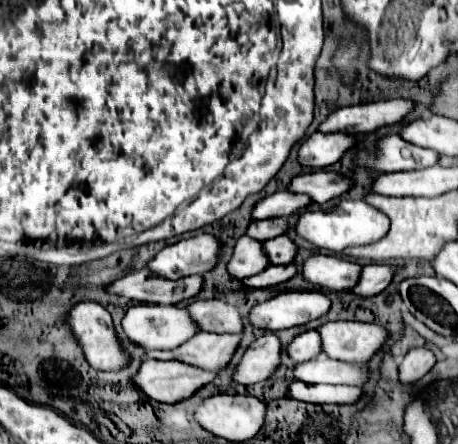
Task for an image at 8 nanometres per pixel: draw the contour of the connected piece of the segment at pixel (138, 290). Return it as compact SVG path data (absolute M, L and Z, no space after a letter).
M145 268L115 280L107 290L111 294L119 294L129 300L139 300L147 304L179 304L197 296L203 290L203 284L205 280L201 274L183 280L167 280Z

